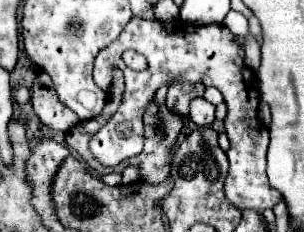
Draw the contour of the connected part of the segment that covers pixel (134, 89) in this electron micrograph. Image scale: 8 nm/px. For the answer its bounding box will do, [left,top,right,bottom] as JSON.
[91,17,281,215]

